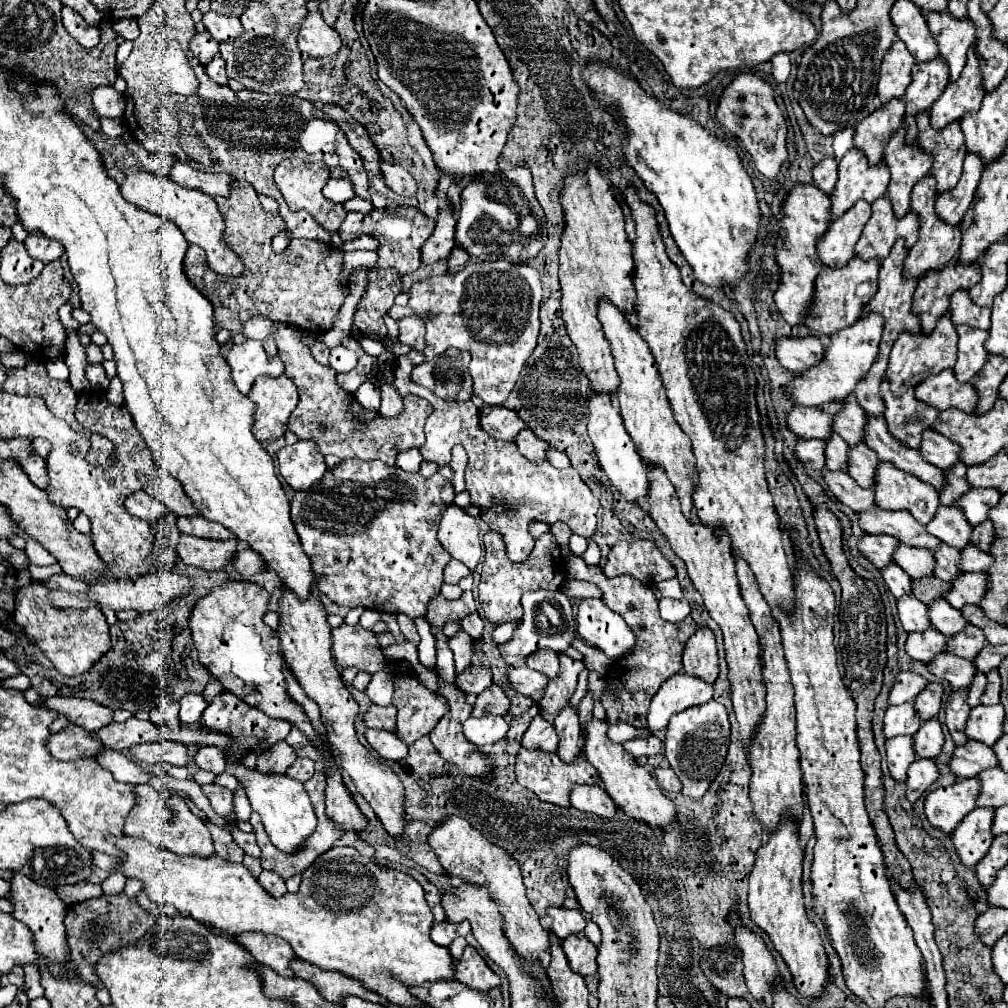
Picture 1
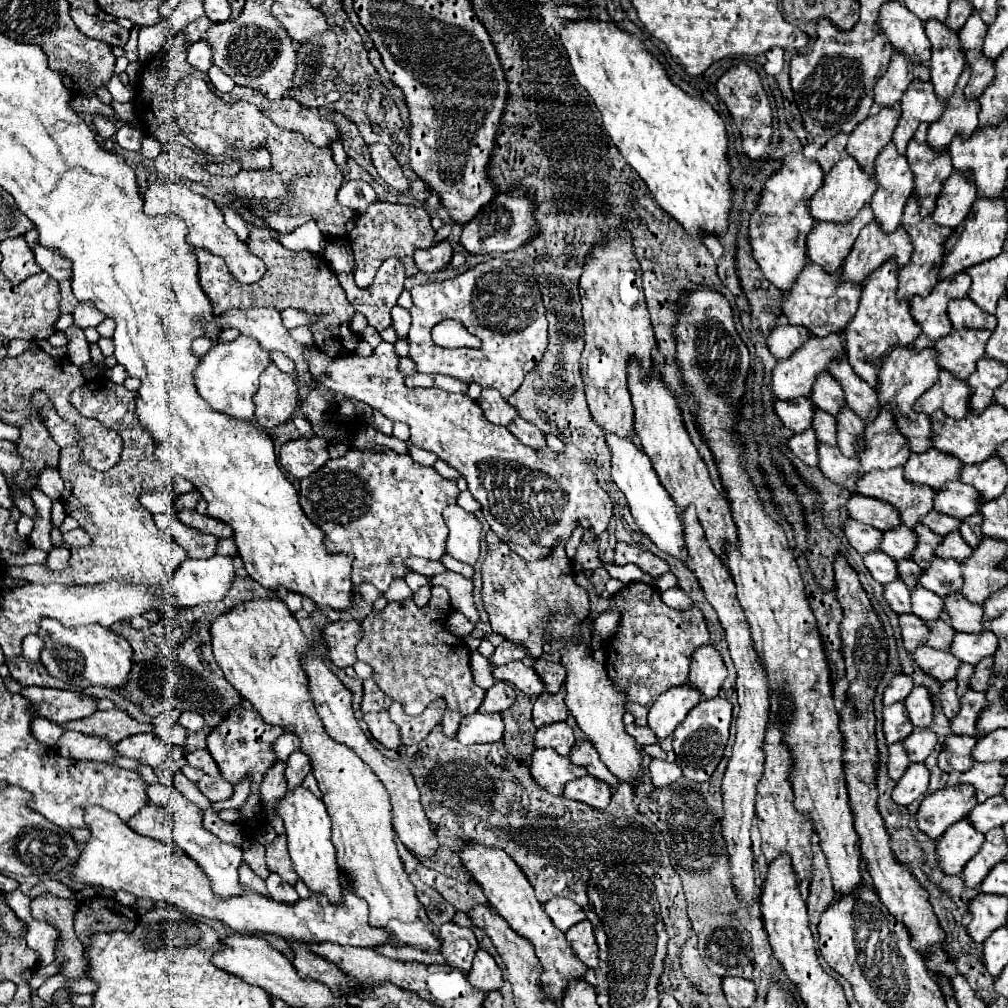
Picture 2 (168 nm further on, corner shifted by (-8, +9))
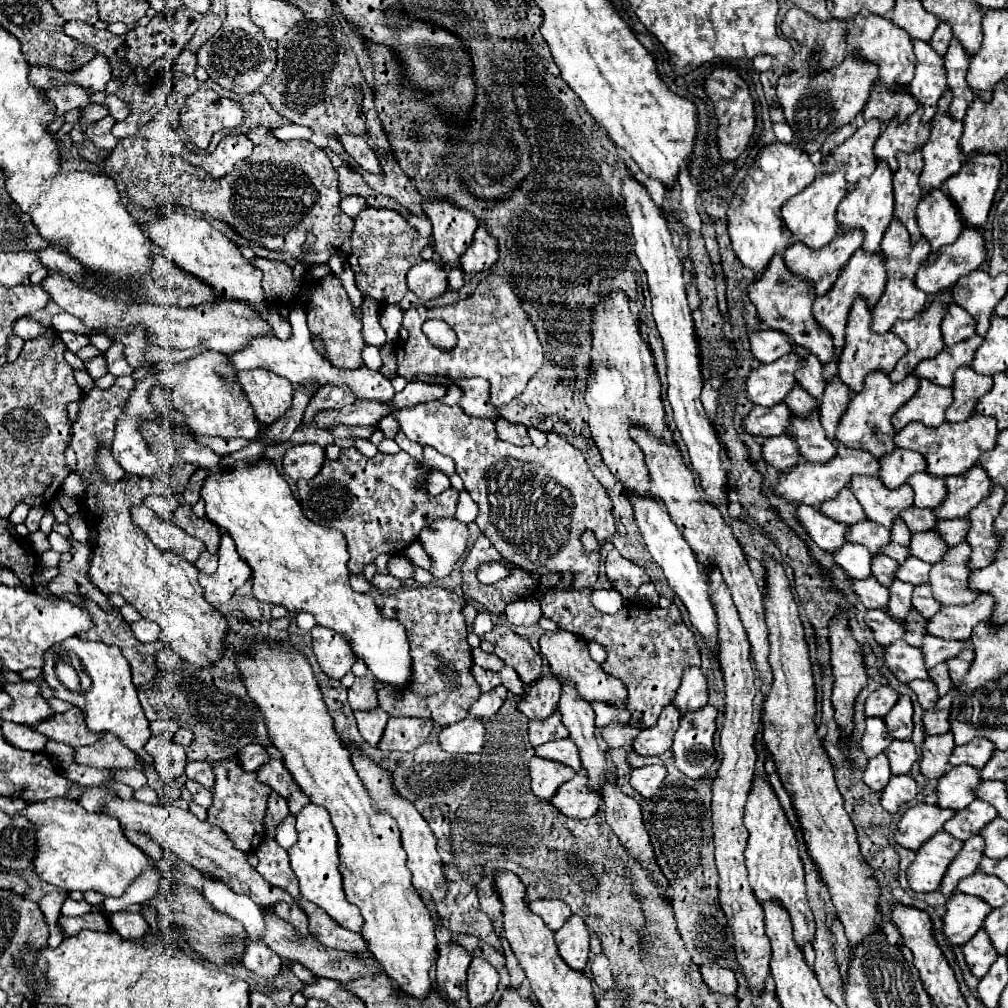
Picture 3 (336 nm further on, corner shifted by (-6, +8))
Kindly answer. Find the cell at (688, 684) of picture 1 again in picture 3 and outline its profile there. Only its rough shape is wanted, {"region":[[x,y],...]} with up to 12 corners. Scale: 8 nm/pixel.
{"region":[[666,705],[654,727],[636,741],[638,755],[662,755],[672,747],[680,713]]}

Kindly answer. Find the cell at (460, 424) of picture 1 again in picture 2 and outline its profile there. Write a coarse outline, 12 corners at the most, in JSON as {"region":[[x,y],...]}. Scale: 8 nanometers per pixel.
{"region":[[306,346],[318,384],[408,424],[524,560],[612,500],[586,456],[532,450],[466,394],[408,390],[368,358]]}

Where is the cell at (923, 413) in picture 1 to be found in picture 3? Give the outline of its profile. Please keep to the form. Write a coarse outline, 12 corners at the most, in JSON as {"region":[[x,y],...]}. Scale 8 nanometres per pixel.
{"region":[[838,445],[828,463],[800,461],[774,491],[820,505],[852,475],[878,475],[880,459]]}

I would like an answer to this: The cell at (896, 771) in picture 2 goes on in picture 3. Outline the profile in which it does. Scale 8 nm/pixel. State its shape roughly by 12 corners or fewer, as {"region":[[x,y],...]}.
{"region":[[888,755],[870,759],[864,783],[882,791],[892,777]]}

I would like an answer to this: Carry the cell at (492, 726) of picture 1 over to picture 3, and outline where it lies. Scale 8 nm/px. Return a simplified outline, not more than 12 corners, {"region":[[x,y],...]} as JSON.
{"region":[[466,717],[440,731],[448,753],[480,753],[486,727]]}

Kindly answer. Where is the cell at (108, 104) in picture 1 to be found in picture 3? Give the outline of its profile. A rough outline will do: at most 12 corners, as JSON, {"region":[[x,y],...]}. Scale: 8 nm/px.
{"region":[[76,83],[48,89],[56,117],[90,105],[92,91]]}

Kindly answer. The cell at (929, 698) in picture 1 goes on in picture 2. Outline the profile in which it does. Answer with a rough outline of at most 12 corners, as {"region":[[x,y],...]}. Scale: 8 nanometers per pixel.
{"region":[[916,686],[904,700],[916,728],[932,722],[930,692]]}

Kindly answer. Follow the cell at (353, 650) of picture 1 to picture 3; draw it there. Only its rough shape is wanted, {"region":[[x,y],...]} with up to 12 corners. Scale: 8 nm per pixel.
{"region":[[322,625],[312,647],[322,671],[342,679],[356,663],[348,637]]}

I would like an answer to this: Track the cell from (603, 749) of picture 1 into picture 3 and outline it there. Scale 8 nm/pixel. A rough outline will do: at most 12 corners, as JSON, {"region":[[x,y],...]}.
{"region":[[568,631],[544,633],[540,655],[584,701],[626,709],[624,683]]}

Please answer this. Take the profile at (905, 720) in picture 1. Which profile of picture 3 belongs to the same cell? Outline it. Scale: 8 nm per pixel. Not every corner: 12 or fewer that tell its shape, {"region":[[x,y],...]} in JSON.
{"region":[[866,719],[862,751],[872,759],[892,743],[884,719]]}

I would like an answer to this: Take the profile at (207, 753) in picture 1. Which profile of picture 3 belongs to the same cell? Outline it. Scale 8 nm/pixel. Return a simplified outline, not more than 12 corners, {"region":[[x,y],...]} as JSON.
{"region":[[190,761],[186,777],[208,789],[214,785],[212,765],[208,761]]}

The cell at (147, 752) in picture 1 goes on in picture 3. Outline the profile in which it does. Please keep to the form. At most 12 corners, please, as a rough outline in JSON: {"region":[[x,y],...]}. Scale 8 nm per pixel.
{"region":[[116,735],[76,749],[80,765],[136,769],[132,753]]}

